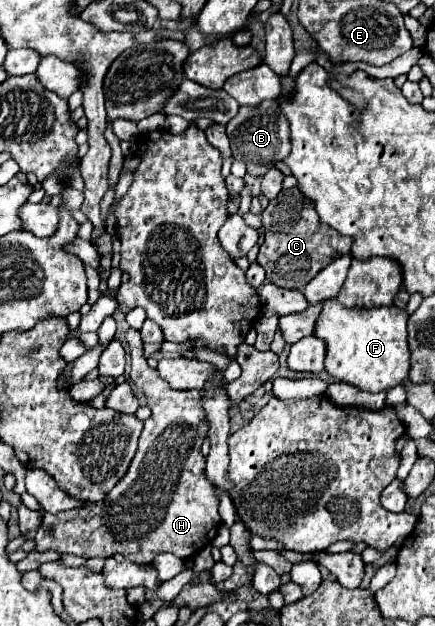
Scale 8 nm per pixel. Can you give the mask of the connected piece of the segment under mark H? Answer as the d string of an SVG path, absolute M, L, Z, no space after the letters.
M130 329L126 333L130 355L132 355L132 371L130 377L138 389L144 391L148 399L148 407L152 409L152 417L144 421L144 431L140 435L138 451L130 463L128 473L120 479L118 487L106 495L102 503L86 503L84 509L72 509L62 513L46 513L42 517L42 525L36 535L36 551L60 551L74 553L80 557L112 557L114 553L122 553L126 559L154 559L160 553L172 553L176 557L192 557L202 547L210 545L220 529L218 505L220 499L214 493L212 483L204 473L204 455L200 453L202 441L208 433L208 419L200 405L202 391L176 391L172 389L156 369L150 369L142 355L142 337L138 329Z

